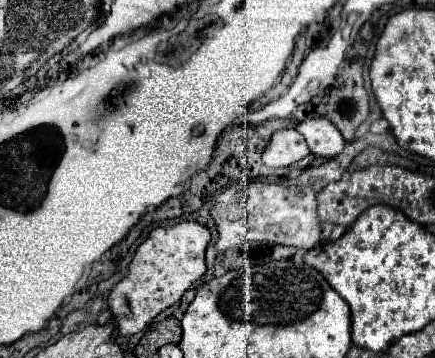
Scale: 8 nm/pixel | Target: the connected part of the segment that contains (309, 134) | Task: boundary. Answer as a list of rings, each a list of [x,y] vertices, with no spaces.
[[[307,119],[295,127],[307,141],[315,157],[335,157],[345,149],[345,139],[327,119]]]

